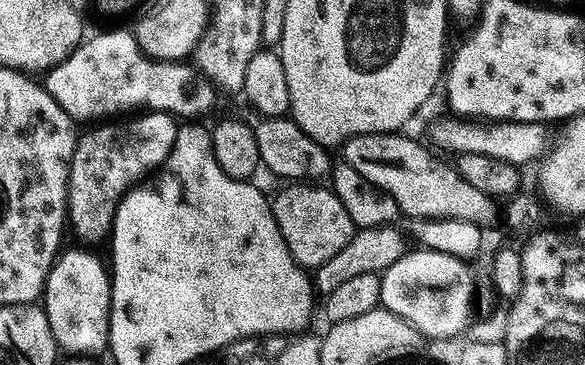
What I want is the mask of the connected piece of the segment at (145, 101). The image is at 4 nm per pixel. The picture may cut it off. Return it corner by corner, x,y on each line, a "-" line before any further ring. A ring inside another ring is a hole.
112,29
109,33
91,37
81,41
80,46
65,61
53,65
42,78
45,91
56,100
58,107
62,107
62,111
68,113
73,122
112,119
115,113
124,113
127,109
139,110
141,107
148,111
170,113
177,119
200,119
203,113
211,111
218,94
217,86
191,64
184,61
157,61
154,57
148,57
140,50
135,32
129,30
127,33
124,29

